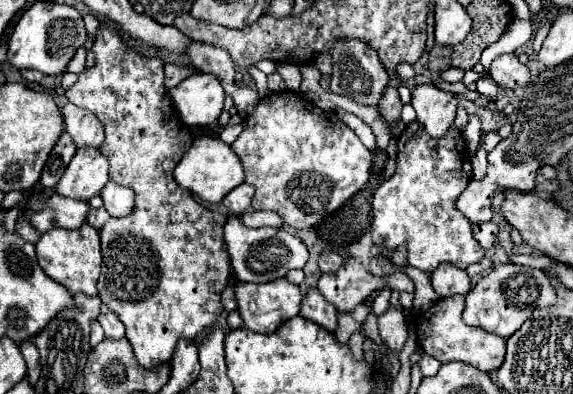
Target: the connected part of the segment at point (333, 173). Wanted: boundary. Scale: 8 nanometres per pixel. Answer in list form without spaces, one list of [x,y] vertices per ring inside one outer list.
[[[275,92],[259,100],[255,110],[247,116],[243,132],[231,144],[231,150],[239,156],[245,168],[245,182],[255,186],[253,208],[255,210],[277,210],[285,216],[285,224],[295,230],[311,228],[325,214],[335,212],[359,192],[369,180],[369,170],[373,164],[371,152],[363,146],[359,136],[347,128],[335,112],[323,112],[313,102],[303,100],[295,92]]]

